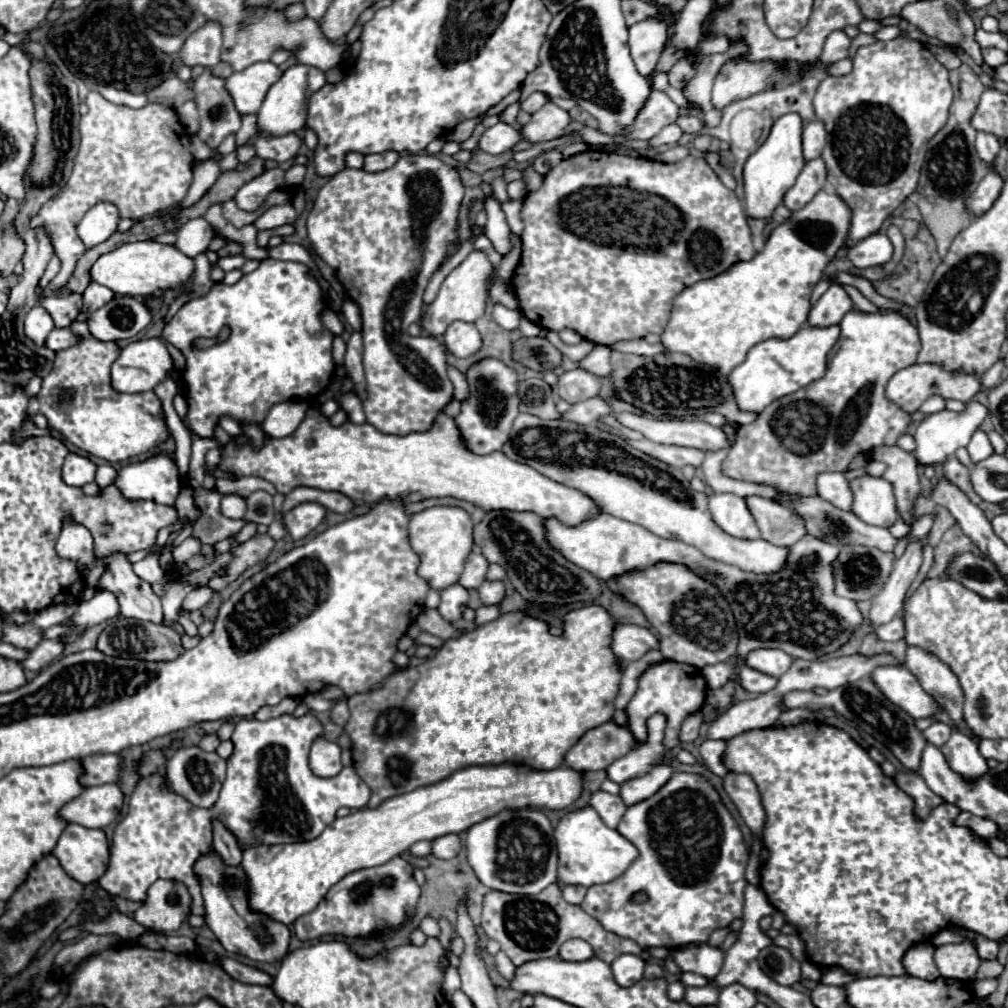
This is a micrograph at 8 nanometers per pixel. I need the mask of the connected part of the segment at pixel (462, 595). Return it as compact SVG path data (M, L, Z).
M450 585L448 589L440 591L440 607L438 613L446 619L446 621L456 621L462 617L462 611L468 605L468 591L462 585Z

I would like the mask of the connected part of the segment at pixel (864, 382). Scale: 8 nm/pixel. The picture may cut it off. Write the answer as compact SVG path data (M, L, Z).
M850 311L844 315L844 319L840 321L840 339L836 343L836 347L832 349L830 353L830 359L828 359L828 369L826 369L826 375L818 381L812 381L810 385L786 395L786 397L780 397L778 401L772 401L762 413L758 413L756 421L750 423L750 425L740 425L738 427L738 435L736 435L736 441L732 445L732 449L728 451L724 463L722 463L722 473L732 477L732 479L742 479L742 481L752 481L752 483L762 483L762 485L770 485L770 487L776 487L780 491L786 491L786 493L794 493L794 495L804 495L804 497L810 497L810 495L816 495L816 477L818 473L826 473L826 471L844 471L848 467L848 463L860 455L860 453L870 453L870 449L878 447L878 445L894 445L898 441L900 435L906 433L908 425L910 425L910 415L904 411L904 409L898 409L898 405L894 405L886 395L884 395L884 389L886 389L886 383L888 379L900 371L902 367L908 367L916 361L918 357L918 351L920 351L920 337L918 337L918 329L904 317L900 317L898 313L894 311L878 311L878 313L862 313L862 311Z

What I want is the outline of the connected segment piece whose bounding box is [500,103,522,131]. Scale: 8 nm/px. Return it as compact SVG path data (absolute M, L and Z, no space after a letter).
M518 103L508 105L508 107L500 113L500 121L502 121L502 123L508 123L508 125L512 125L512 127L516 127L518 131L522 131L522 125L516 125L516 115L518 115L518 111L520 111L520 105L518 105Z

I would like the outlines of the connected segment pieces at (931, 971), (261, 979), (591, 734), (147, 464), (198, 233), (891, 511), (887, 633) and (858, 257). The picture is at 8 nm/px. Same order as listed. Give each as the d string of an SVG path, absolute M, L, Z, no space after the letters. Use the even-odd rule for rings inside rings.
M926 941L926 945L914 945L914 949L910 949L910 953L906 953L906 957L902 959L902 965L906 965L906 971L914 977L922 977L922 979L936 979L940 977L934 959L934 945L930 941Z
M222 957L220 965L222 965L222 969L226 969L226 973L228 973L230 977L234 977L234 979L238 979L238 981L242 981L242 983L254 983L254 985L268 985L268 987L270 987L272 981L274 981L268 973L264 973L264 971L260 971L260 969L256 969L256 967L244 965L244 963L236 961L236 959Z
M608 721L594 727L580 737L580 741L568 751L564 763L578 771L606 769L612 761L626 755L634 743L634 735L628 727L620 727Z
M156 455L136 465L120 469L114 485L128 499L150 499L162 505L174 505L180 491L176 463L166 455Z
M196 217L196 219L186 221L176 231L176 235L178 235L176 247L188 257L196 257L198 253L208 249L212 241L212 225L204 217Z
M860 477L850 481L850 489L854 493L852 511L866 521L868 525L890 527L898 519L894 489L882 477Z
M896 615L890 623L880 625L880 627L876 629L876 635L878 635L880 639L884 639L884 641L898 641L898 639L904 639L906 631L904 631L904 619L902 619L902 615Z
M874 233L848 251L848 261L858 269L866 269L888 263L892 259L892 253L894 247L890 239L884 233Z

